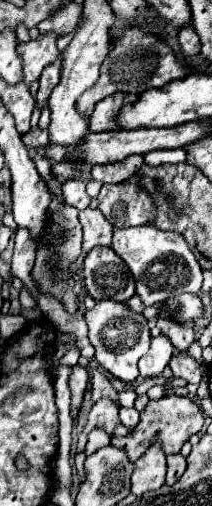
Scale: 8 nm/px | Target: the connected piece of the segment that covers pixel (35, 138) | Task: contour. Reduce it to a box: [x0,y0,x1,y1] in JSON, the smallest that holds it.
[23,129,49,147]

